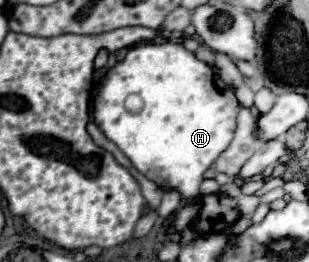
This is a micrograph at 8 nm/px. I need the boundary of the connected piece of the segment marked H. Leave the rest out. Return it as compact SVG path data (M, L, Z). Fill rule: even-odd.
M173 41L139 43L131 47L123 61L117 61L111 69L107 69L103 83L95 85L91 97L93 121L105 137L127 155L139 173L157 183L161 189L179 191L185 199L199 195L203 173L231 143L239 111L241 105L233 89L219 77L215 67L197 59L195 53ZM131 97L137 97L137 103L131 103Z

